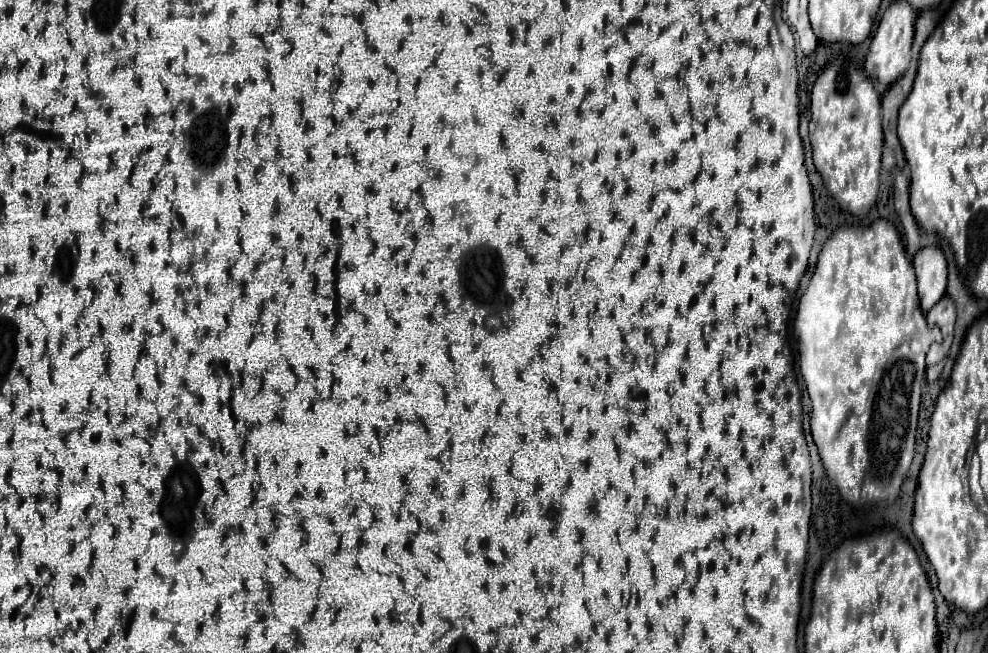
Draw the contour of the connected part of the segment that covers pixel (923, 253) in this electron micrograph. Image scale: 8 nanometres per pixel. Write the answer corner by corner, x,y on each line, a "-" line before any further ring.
923,247
913,259
913,269
919,283
919,303
923,311
929,311
937,299
945,295
947,287
947,261
941,249

